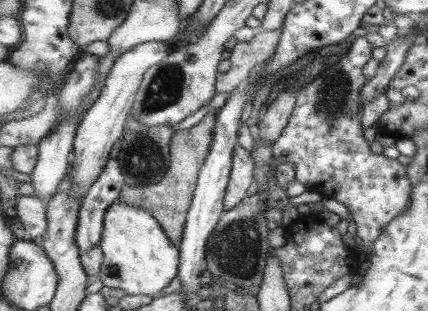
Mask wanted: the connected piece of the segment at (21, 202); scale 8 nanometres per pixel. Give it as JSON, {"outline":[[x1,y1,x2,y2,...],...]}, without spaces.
{"outline":[[18,195,16,212,25,230,31,234,33,240,38,241,46,234,48,228,47,202,40,200,36,195]]}

